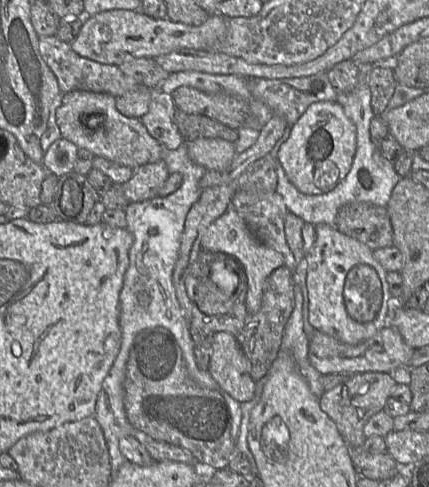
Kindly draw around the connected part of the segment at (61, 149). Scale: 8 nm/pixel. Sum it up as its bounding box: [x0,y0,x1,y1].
[42,137,78,177]

